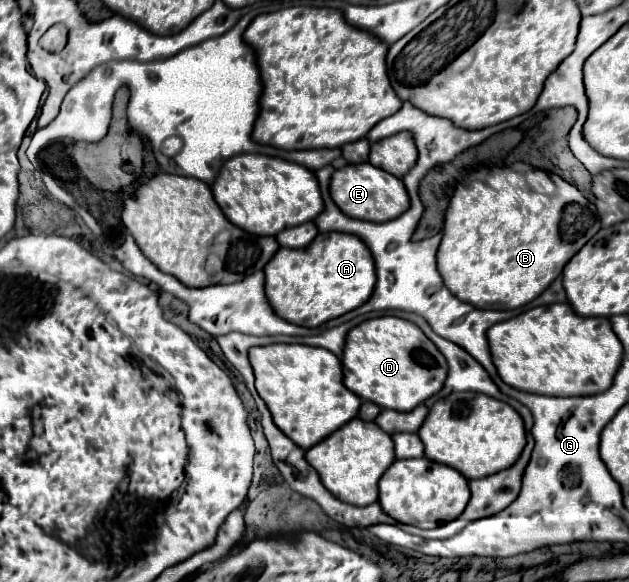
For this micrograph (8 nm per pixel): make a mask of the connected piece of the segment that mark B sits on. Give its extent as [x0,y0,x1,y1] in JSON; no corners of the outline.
[438,162,600,310]

